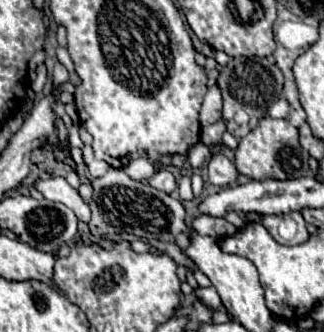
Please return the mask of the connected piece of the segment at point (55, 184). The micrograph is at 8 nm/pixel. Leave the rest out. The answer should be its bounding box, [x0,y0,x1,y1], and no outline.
[38,177,90,223]

